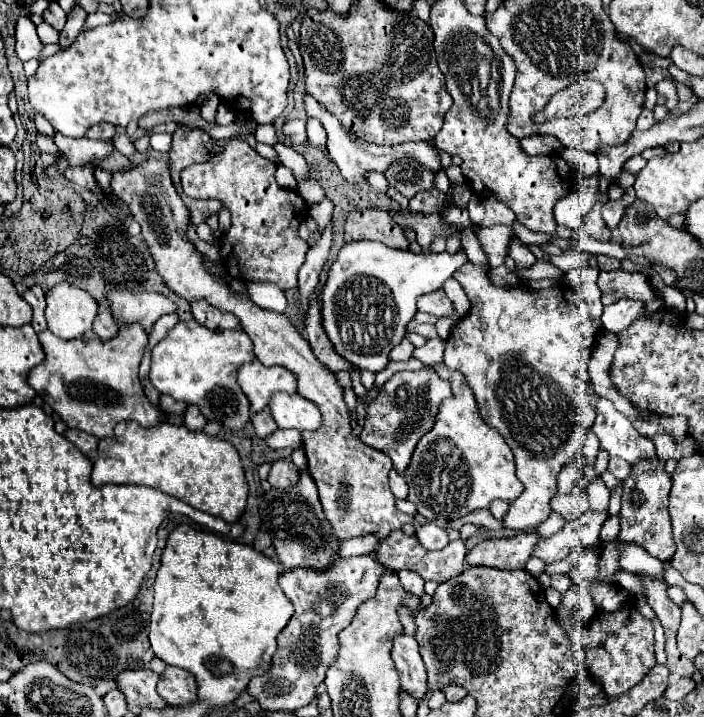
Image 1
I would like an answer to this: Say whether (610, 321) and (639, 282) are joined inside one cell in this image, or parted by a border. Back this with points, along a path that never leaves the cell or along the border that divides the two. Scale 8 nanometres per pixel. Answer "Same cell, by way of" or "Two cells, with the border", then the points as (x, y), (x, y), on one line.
Two cells, with the border (604, 306), (611, 305), (611, 303), (615, 303), (615, 301), (618, 301), (622, 298), (634, 299), (640, 302), (644, 302)

